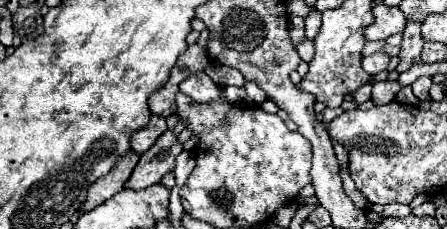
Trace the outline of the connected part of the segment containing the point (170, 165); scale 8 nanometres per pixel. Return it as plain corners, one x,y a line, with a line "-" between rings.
174,129
164,131
160,135
160,139
152,145
152,149
148,149
140,157
140,161
138,161
138,165
136,165
130,181
126,183
126,187
138,191
138,189
146,189
148,185
160,183
160,179
168,171
174,169
174,159
176,159
176,155
182,149
184,147
178,141
178,135
174,133

